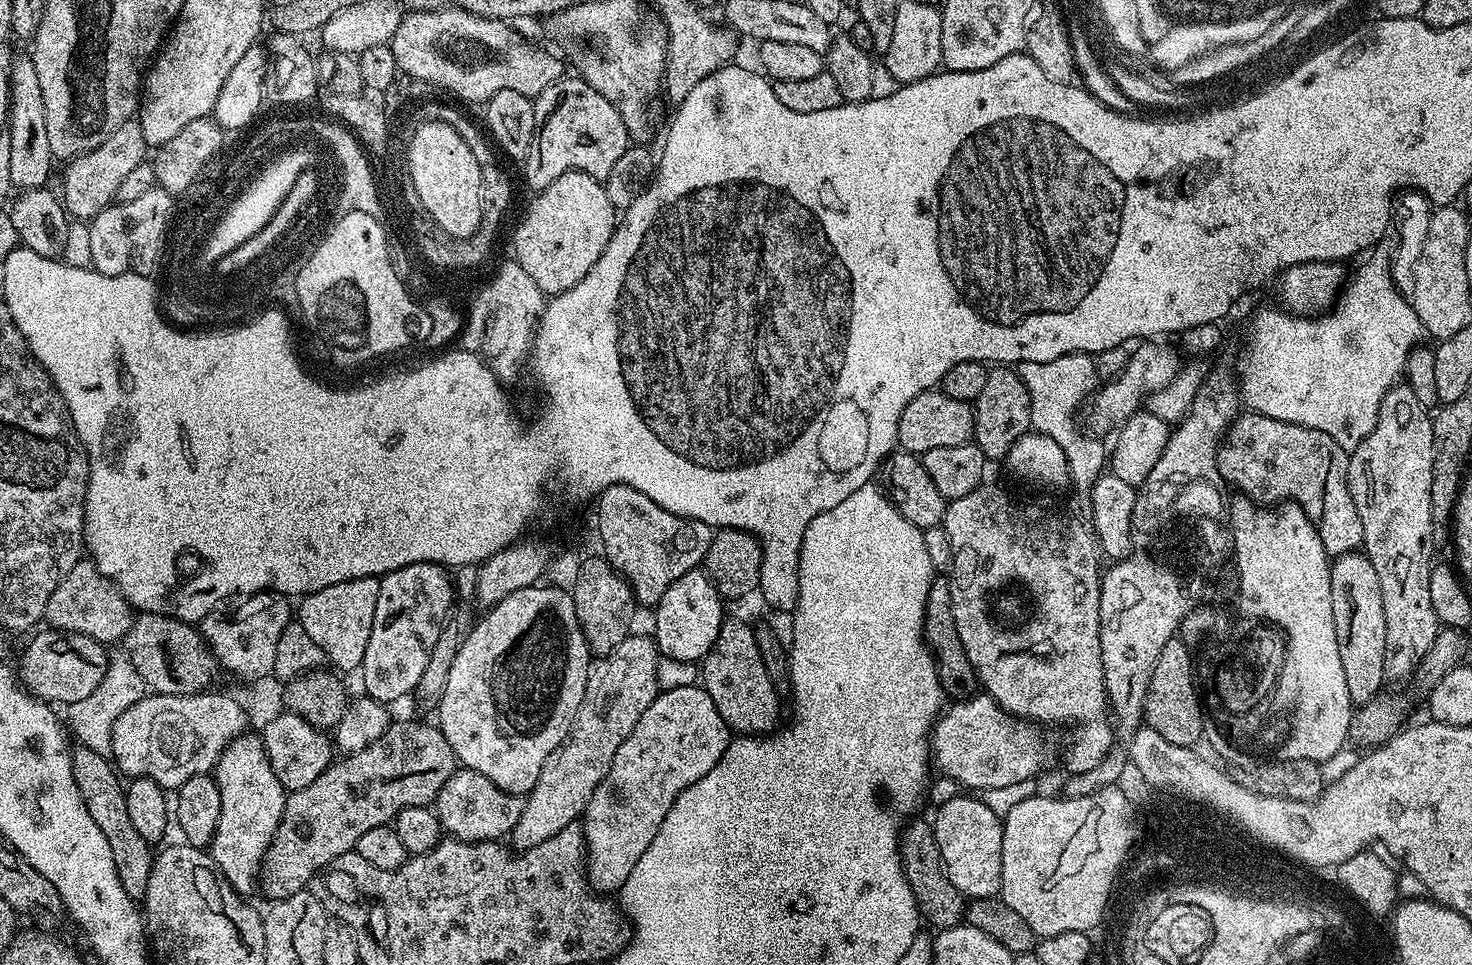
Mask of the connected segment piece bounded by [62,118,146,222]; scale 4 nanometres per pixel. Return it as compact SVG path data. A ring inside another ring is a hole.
M133 118L122 122L122 126L118 126L118 130L114 130L114 134L106 138L106 142L102 142L102 146L67 161L63 165L64 196L62 192L67 215L80 222L88 222L103 208L107 208L115 201L118 186L122 179L126 178L126 174L130 174L134 166L145 163L144 151L146 151L146 145L142 126L139 119Z

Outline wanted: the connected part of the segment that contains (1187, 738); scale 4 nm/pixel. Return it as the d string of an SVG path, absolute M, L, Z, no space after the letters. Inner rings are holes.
M1173 638L1162 646L1162 654L1154 666L1144 699L1144 716L1157 716L1162 738L1166 738L1166 742L1174 742L1174 746L1190 748L1199 745L1199 740L1204 736L1204 710L1194 679L1194 656L1180 638Z

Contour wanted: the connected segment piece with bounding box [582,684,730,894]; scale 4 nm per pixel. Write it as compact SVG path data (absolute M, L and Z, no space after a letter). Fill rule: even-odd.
M692 684L666 689L657 694L650 706L646 706L646 714L642 714L638 726L630 730L630 738L618 746L606 778L602 778L594 790L582 817L586 880L593 892L619 893L626 878L630 878L630 870L634 870L638 858L646 854L646 846L654 842L654 834L658 834L666 814L670 814L670 806L674 806L680 793L694 786L706 774L710 774L714 766L718 766L722 754L728 749L729 739L728 723L720 717L710 694L702 686Z

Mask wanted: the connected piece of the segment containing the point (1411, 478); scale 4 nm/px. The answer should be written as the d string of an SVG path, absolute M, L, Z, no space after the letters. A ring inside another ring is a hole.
M1398 382L1382 398L1374 430L1348 458L1348 485L1358 506L1358 518L1362 518L1363 551L1378 574L1378 586L1382 586L1382 610L1386 614L1386 666L1385 673L1392 676L1411 677L1419 668L1422 658L1436 645L1438 621L1430 602L1430 574L1432 560L1432 515L1430 514L1430 482L1434 470L1434 430L1432 416L1422 402L1414 398L1411 383Z

